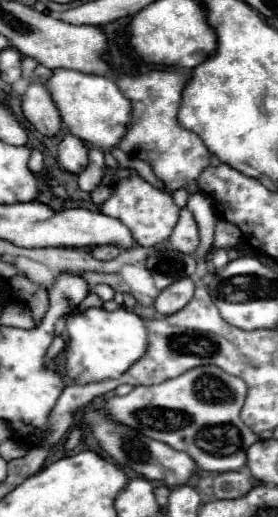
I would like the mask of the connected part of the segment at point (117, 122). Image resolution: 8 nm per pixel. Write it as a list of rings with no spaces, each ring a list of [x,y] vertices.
[[[54,69],[50,79],[44,81],[44,87],[50,91],[52,101],[60,111],[62,123],[72,135],[92,143],[94,147],[100,147],[102,151],[110,151],[120,143],[124,127],[130,119],[130,103],[124,99],[112,79],[86,75],[72,69]]]

